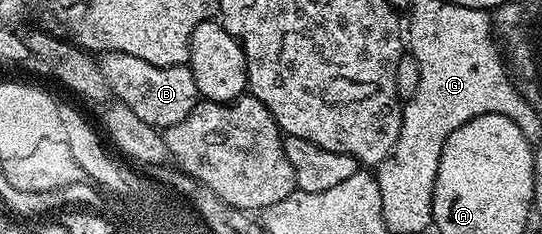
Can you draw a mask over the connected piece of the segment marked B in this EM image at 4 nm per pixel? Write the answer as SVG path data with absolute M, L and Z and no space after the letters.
M118 50L104 51L102 56L103 61L100 59L97 67L99 73L107 79L114 99L129 106L129 110L133 110L141 122L149 122L149 126L165 130L189 118L201 99L197 82L193 82L193 74L187 64L158 68L153 66L153 62L141 62L141 58L121 54Z

